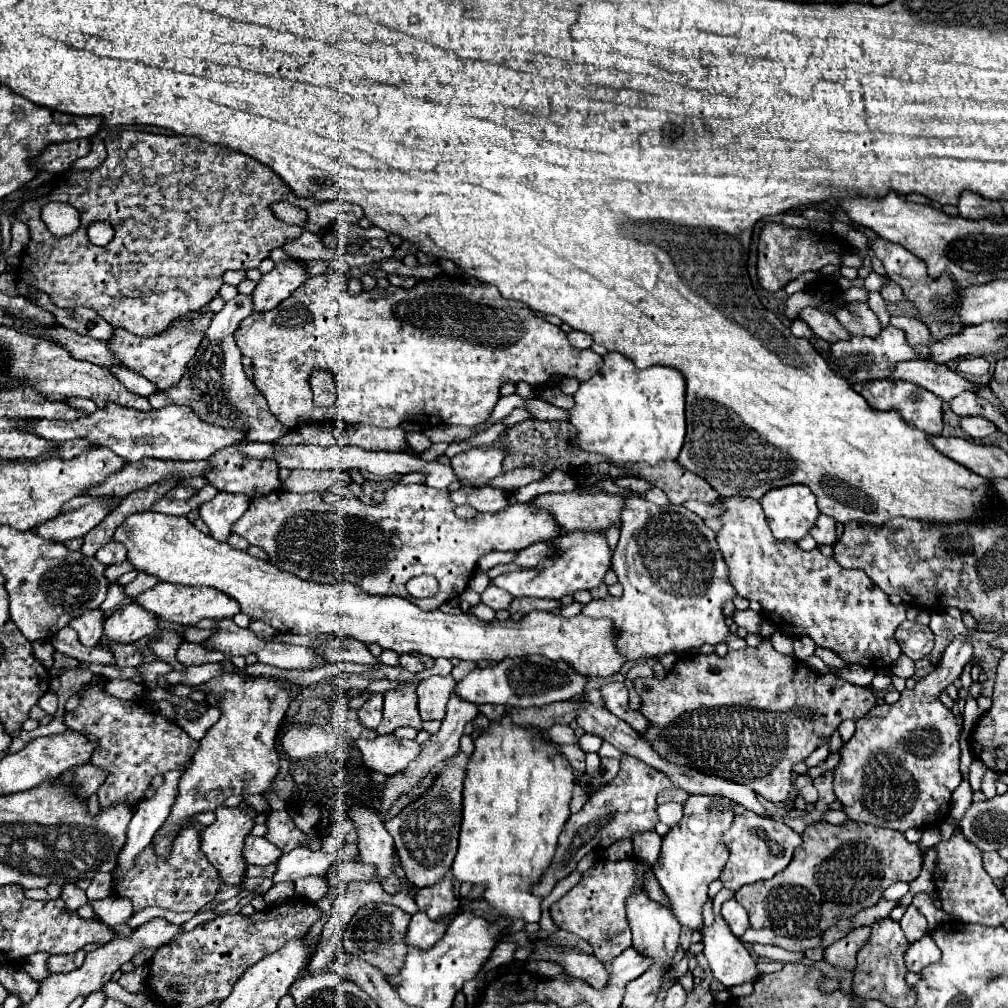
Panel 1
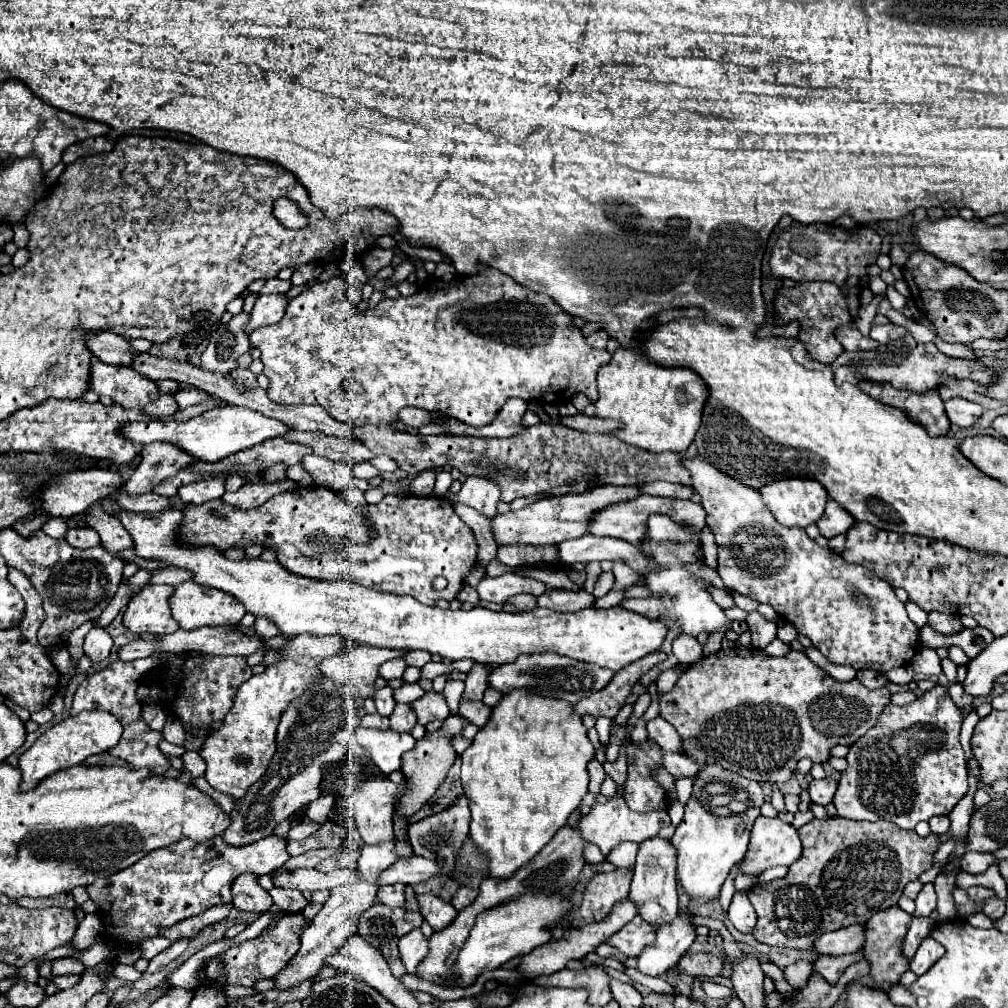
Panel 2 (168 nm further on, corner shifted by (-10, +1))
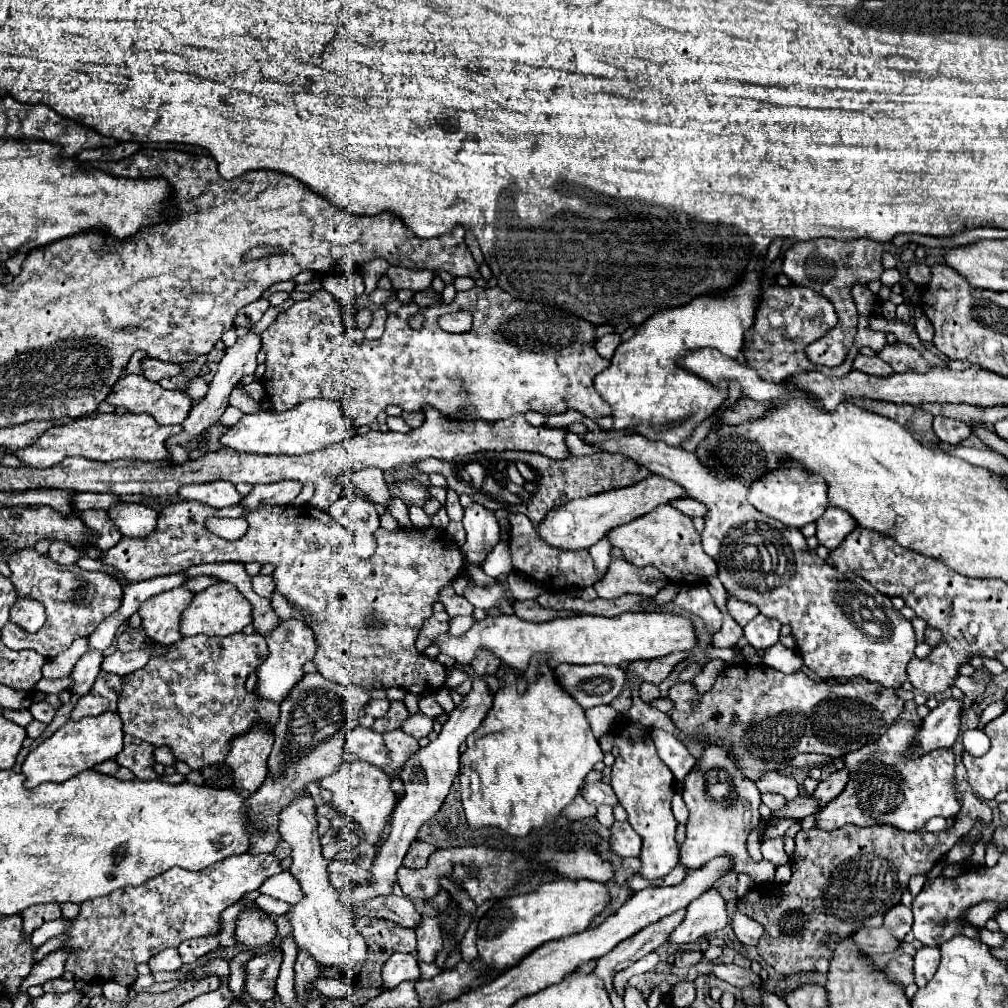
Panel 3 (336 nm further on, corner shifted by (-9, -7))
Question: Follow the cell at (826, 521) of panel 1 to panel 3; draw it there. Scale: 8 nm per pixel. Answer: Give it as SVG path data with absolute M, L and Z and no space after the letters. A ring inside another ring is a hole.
M828 507L824 515L818 519L816 537L820 545L824 545L826 549L836 549L856 527L858 523L844 509Z

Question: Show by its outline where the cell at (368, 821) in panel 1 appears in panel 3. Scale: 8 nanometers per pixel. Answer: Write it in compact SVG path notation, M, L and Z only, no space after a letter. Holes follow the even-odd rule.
M354 759L350 763L342 763L332 775L324 777L320 781L320 787L330 791L330 801L338 805L348 817L352 817L364 829L366 841L376 845L380 831L396 805L396 797L390 791L390 779L386 777L386 773L366 761Z

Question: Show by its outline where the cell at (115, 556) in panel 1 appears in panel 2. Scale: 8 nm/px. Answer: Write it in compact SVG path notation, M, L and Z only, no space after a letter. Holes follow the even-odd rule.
M93 505L87 511L87 521L99 533L101 545L105 551L117 555L117 553L133 547L133 539L131 539L131 535L127 535L121 521L113 515L107 515L99 505Z

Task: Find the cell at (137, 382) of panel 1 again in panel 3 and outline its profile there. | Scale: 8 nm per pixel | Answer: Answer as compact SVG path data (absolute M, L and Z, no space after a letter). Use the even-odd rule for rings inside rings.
M194 377L189 381L185 391L192 400L197 401L206 395L208 389L209 385L202 377Z

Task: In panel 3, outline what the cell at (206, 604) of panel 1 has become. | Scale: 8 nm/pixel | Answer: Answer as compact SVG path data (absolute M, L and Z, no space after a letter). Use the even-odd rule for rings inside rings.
M216 583L204 591L200 591L194 597L194 603L186 609L186 615L182 615L182 635L192 637L192 635L208 635L208 637L226 637L240 633L246 625L252 623L252 605L250 601L234 587L228 583Z

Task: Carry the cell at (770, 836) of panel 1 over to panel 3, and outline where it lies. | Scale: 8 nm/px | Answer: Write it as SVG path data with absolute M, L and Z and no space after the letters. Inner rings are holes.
M776 837L776 839L764 839L762 841L762 855L766 861L774 863L774 865L784 865L788 863L788 855L784 853L784 839Z

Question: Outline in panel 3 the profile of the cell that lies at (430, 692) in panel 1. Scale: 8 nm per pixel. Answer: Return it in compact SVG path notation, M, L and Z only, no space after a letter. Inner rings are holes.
M410 715L402 727L400 727L404 733L412 735L414 739L422 739L422 737L428 737L430 731L432 731L432 719L426 717L426 715Z

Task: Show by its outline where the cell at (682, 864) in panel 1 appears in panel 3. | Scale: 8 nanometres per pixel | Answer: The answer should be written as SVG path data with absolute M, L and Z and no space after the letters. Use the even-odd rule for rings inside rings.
M708 745L702 751L696 767L684 779L682 797L686 807L690 809L690 819L686 823L686 841L680 847L680 861L690 871L702 867L714 857L730 857L734 873L748 873L754 883L774 881L776 867L770 861L756 863L746 851L746 837L760 823L760 791L756 789L754 781L744 777L744 773L736 767L736 763L726 755L722 747ZM710 791L718 791L720 795L714 799Z

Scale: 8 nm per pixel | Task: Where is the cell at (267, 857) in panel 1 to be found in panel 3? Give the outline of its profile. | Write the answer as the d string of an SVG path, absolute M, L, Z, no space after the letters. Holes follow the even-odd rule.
M272 853L232 855L206 871L174 867L142 887L124 887L114 895L86 901L66 929L66 945L70 947L66 969L74 973L74 979L86 983L116 981L130 987L138 977L138 963L146 963L156 953L178 947L188 939L216 935L220 931L220 913L280 871L280 861Z

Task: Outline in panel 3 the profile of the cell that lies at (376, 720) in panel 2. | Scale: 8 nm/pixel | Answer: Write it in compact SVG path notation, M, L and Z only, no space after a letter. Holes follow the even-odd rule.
M392 701L388 713L386 713L384 717L376 719L376 723L372 725L372 729L378 731L378 733L394 731L394 729L398 729L398 727L402 725L402 721L406 721L406 719L408 719L408 709L406 709L406 705L404 705L402 701Z

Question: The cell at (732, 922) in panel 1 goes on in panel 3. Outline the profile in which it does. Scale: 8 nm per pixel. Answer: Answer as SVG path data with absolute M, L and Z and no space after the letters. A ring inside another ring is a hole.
M734 909L734 917L732 917L732 929L738 937L740 943L744 945L756 945L764 933L764 927L756 921L752 921L750 917L742 915L738 909Z

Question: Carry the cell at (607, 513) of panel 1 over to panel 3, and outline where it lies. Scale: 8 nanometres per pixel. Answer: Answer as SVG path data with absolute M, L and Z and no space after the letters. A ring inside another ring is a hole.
M660 505L648 515L612 529L608 533L608 539L624 553L630 563L634 563L636 567L652 565L662 571L672 583L702 583L706 577L718 575L716 563L702 551L700 533L694 529L692 519L682 515L672 505Z

